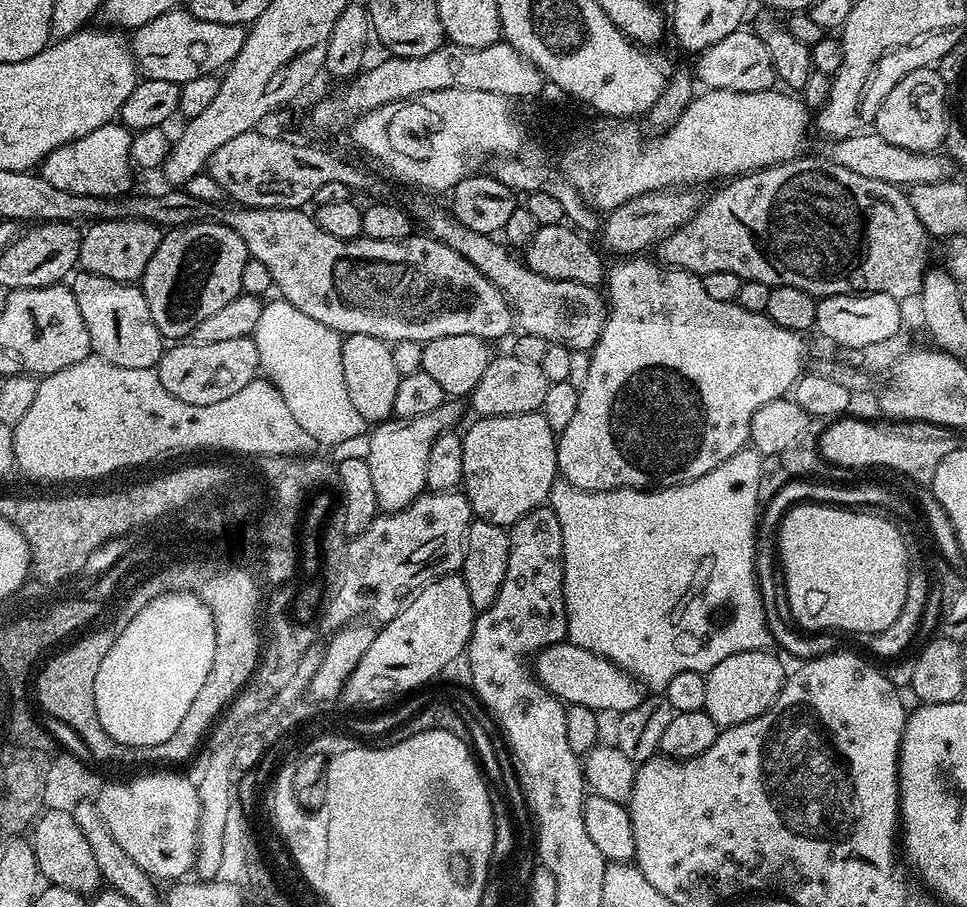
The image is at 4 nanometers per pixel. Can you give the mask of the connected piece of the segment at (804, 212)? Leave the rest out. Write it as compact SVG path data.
M797 158L787 160L784 164L776 164L772 168L762 168L758 172L741 174L729 179L709 200L701 203L700 209L678 230L674 230L665 240L660 241L659 259L665 265L680 268L683 272L694 272L699 277L714 274L714 270L730 270L730 274L738 274L741 280L753 280L767 284L769 288L778 286L798 286L811 296L823 298L826 296L846 296L862 292L885 292L897 298L915 297L920 291L924 274L929 267L928 243L930 237L924 231L922 222L914 214L912 203L907 195L897 185L878 182L878 178L862 178L862 174L854 174L854 170L846 170L846 166L838 166L830 158L824 160L804 160Z

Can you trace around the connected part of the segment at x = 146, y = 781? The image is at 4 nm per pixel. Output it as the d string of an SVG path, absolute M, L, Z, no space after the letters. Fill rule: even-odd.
M152 772L149 776L136 776L133 780L106 783L99 789L94 803L102 814L114 842L146 870L157 882L180 882L187 872L196 867L196 843L200 803L193 781L176 772Z

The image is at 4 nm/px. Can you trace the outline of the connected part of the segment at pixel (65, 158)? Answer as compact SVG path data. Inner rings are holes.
M119 122L98 126L98 130L86 134L86 138L58 146L58 150L54 150L40 164L38 175L50 182L50 186L70 194L123 197L129 191L127 188L132 184L132 172L134 173L130 154L132 137L133 133Z

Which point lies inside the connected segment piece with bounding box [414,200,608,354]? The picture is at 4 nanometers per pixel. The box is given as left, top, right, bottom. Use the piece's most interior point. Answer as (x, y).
(565, 312)

